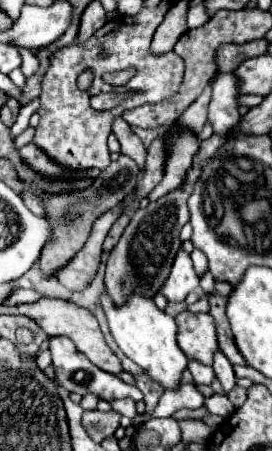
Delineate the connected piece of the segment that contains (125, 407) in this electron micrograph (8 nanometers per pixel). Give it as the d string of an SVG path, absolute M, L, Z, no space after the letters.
M130 397L114 399L114 401L110 401L110 405L112 405L112 409L118 411L120 415L130 417L130 419L136 419L136 403L134 403Z

